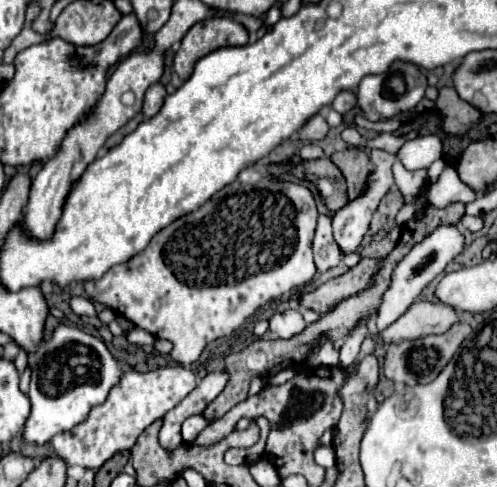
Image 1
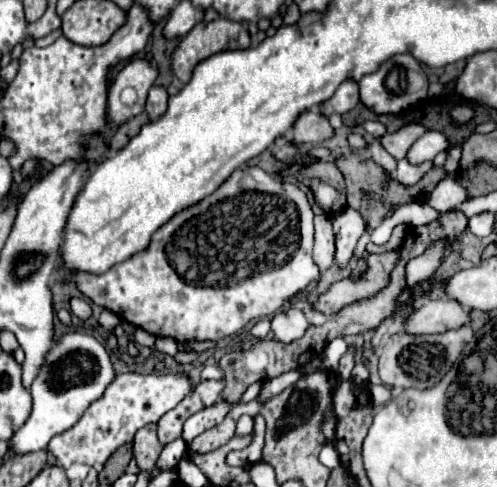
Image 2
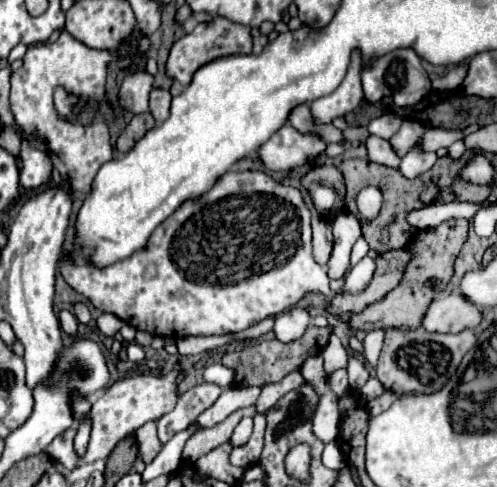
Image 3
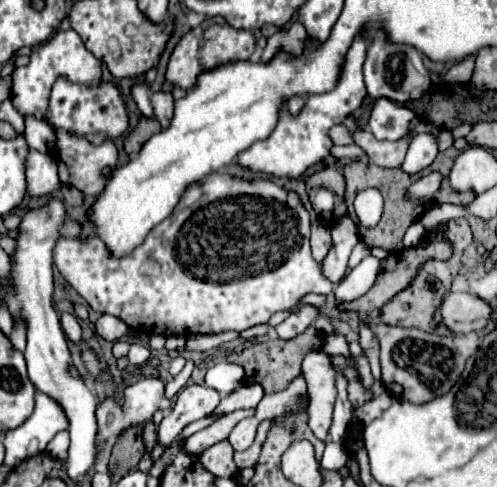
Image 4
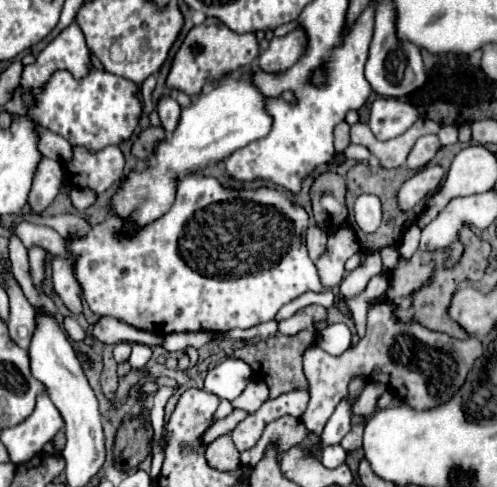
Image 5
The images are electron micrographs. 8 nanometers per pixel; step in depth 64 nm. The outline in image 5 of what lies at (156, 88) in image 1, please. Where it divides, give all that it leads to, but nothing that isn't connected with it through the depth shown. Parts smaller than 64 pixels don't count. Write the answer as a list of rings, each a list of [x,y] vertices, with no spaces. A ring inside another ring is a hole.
[[[162,96],[158,100],[156,110],[158,110],[158,116],[160,116],[162,128],[166,130],[166,134],[172,134],[176,124],[178,124],[178,118],[180,118],[180,104],[172,96]]]

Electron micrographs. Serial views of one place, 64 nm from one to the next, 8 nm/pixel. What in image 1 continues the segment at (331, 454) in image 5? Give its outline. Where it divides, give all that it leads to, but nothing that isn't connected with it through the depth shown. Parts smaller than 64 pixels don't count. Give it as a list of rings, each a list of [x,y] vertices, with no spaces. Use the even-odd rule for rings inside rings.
[[[320,446],[320,448],[316,448],[314,450],[314,460],[316,460],[316,464],[318,466],[322,466],[322,468],[330,468],[330,466],[334,466],[336,464],[336,456],[334,456],[334,452],[332,452],[332,446]]]

